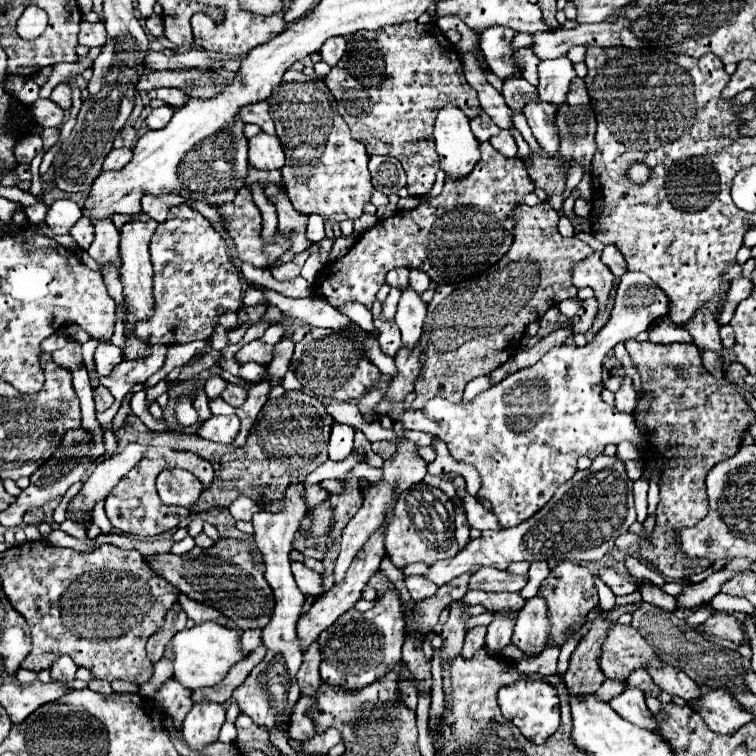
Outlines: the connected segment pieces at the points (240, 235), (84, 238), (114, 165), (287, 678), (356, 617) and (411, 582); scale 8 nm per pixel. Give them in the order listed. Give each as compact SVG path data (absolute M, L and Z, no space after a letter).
M249 187L241 189L241 193L237 193L235 201L231 201L229 205L221 205L219 213L221 213L221 217L225 217L225 227L229 229L231 237L233 237L235 251L237 251L237 257L241 261L247 261L255 267L269 267L273 261L277 261L289 249L289 245L285 245L285 237L281 237L279 233L275 237L275 243L265 243L263 241L263 237L261 237L261 213L251 199L251 189Z
M81 217L71 229L71 237L75 239L75 243L81 249L89 249L91 241L93 241L93 225L91 225L91 221L87 217Z
M121 147L121 149L113 149L105 161L103 161L103 169L121 169L131 161L131 149L129 147Z
M303 477L293 479L291 485L287 487L285 499L287 499L289 503L285 505L285 509L283 509L281 513L275 513L275 515L273 515L273 513L261 513L261 511L259 511L259 513L255 513L253 519L251 519L251 523L253 523L253 527L255 527L255 545L257 545L259 551L263 553L263 561L265 561L265 563L263 563L263 567L265 567L265 579L269 581L269 585L271 585L271 589L273 589L273 593L275 593L275 611L273 611L273 617L271 617L269 625L263 629L263 641L265 641L265 645L267 645L267 655L265 655L265 659L263 659L257 667L253 667L253 671L247 675L247 679L233 691L231 699L225 703L225 707L229 707L229 703L235 701L237 707L239 707L239 711L245 713L245 715L249 715L249 717L253 719L253 723L261 725L261 727L267 729L269 733L271 733L273 729L281 729L287 739L289 739L291 713L293 713L293 707L297 705L297 701L299 701L299 697L301 697L301 691L299 691L299 685L297 685L297 671L299 671L299 667L301 667L301 663L303 663L301 641L299 641L299 637L297 637L295 627L297 627L297 621L299 621L299 615L301 615L301 607L303 607L303 603L305 603L305 595L299 591L299 587L297 587L297 583L295 583L295 579L293 579L293 573L291 573L291 565L289 565L289 563L291 563L291 559L289 559L291 543L293 543L293 537L295 537L295 533L297 533L297 529L299 529L299 523L301 523L301 519L305 517L305 511L307 511L305 503L303 503L303 499L301 499L301 491L303 491L301 481L303 481Z
M391 585L381 597L375 599L375 607L361 613L361 611L347 611L343 613L329 629L325 629L319 635L319 645L321 645L321 679L327 685L349 689L349 691L359 691L373 681L379 681L385 677L389 671L395 669L397 663L401 663L401 647L405 641L405 617L403 617L403 605L399 591Z
M421 575L405 577L405 585L407 585L407 589L409 589L409 593L411 593L411 597L413 597L415 601L425 599L425 597L431 597L431 595L437 591L437 585L431 583L429 579L421 577Z

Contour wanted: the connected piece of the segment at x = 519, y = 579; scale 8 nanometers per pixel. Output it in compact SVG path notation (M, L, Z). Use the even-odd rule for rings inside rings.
M479 567L475 573L471 573L469 579L469 589L479 589L479 591L521 591L527 583L527 575L511 575L507 571L499 569L489 569L489 567Z

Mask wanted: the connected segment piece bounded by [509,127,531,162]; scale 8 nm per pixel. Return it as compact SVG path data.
M511 127L511 129L509 129L509 131L511 131L511 135L513 135L513 137L516 141L517 147L518 147L517 158L519 158L523 162L525 162L525 159L527 159L527 157L529 157L529 155L531 154L529 145L524 140L521 133L519 133L519 131L517 131L517 129L515 129L515 127Z

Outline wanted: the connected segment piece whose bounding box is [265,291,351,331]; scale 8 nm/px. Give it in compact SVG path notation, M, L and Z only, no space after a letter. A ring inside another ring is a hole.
M265 291L265 293L267 293L269 303L277 305L281 313L291 315L293 319L299 319L311 327L325 327L325 329L341 331L341 329L349 329L351 325L351 321L345 315L341 315L337 309L327 305L327 301L319 295L311 295L305 299L291 299L277 291Z

